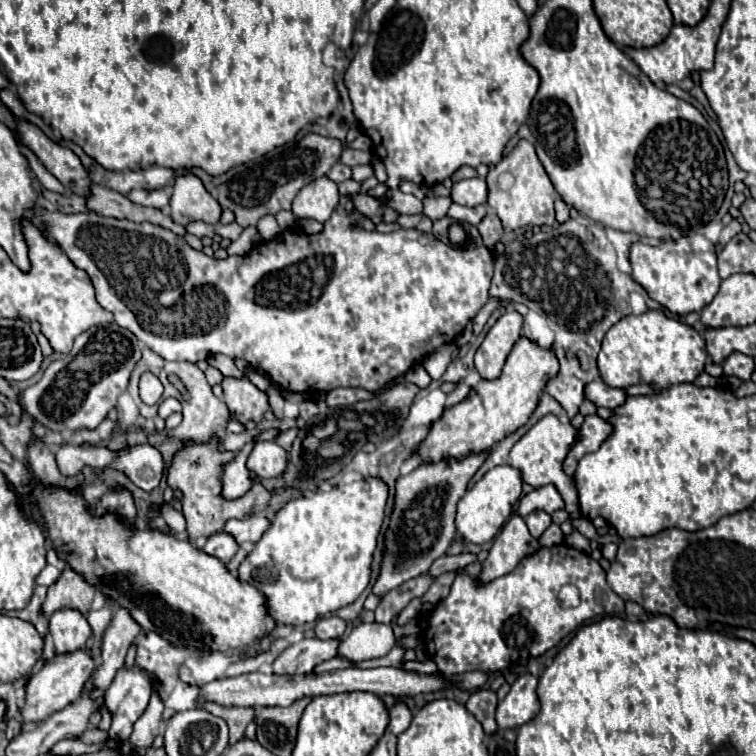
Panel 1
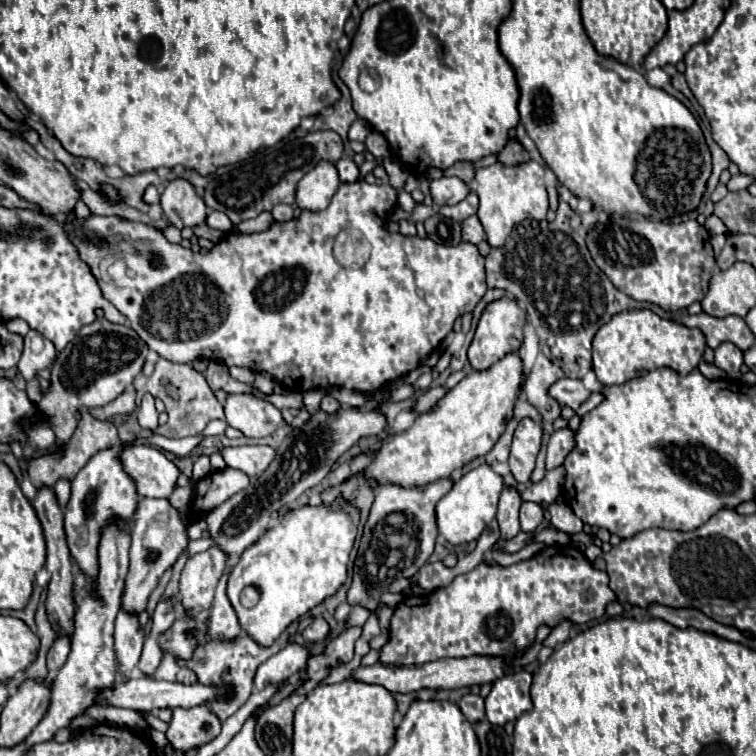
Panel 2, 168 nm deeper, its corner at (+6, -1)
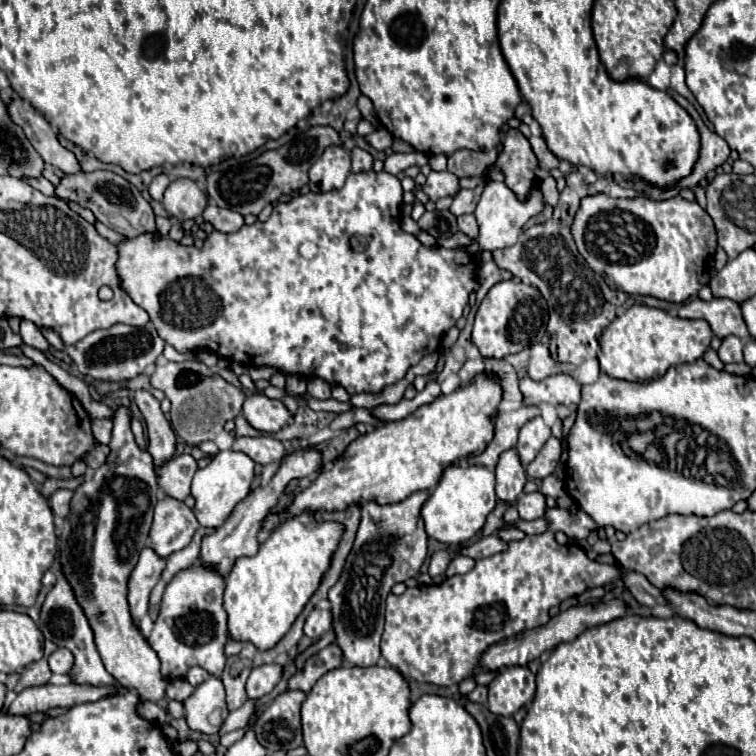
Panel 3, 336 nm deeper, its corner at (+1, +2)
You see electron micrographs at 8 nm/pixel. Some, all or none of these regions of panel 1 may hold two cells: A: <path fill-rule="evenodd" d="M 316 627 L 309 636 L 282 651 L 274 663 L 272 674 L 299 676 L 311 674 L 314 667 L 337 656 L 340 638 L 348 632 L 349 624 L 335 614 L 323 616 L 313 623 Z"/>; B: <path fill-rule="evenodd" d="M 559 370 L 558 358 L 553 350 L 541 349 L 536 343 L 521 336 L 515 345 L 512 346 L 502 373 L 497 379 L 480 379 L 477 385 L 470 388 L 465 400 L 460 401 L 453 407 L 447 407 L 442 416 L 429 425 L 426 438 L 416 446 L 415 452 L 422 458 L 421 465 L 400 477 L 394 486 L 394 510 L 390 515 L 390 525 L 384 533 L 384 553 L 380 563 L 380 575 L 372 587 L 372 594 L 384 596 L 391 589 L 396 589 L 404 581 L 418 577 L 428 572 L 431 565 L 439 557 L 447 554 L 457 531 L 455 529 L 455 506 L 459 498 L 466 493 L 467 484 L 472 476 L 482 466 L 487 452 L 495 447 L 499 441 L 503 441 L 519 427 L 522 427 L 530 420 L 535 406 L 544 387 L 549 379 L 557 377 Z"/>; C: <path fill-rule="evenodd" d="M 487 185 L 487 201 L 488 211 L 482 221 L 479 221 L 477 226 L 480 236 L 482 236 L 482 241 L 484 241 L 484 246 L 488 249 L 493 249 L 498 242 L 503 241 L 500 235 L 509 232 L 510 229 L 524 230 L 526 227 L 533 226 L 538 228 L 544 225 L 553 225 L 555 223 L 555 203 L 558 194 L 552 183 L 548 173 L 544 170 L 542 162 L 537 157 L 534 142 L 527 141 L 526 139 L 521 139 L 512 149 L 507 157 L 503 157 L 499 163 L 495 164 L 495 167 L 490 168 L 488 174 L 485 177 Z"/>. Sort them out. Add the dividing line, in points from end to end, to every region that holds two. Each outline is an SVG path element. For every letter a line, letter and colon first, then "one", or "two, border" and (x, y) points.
A: two, border (313, 635), (323, 639), (339, 639)
B: two, border (486, 452), (471, 452), (459, 460), (446, 458), (437, 462), (422, 462)
C: two, border (489, 209), (493, 211), (499, 223), (506, 231)

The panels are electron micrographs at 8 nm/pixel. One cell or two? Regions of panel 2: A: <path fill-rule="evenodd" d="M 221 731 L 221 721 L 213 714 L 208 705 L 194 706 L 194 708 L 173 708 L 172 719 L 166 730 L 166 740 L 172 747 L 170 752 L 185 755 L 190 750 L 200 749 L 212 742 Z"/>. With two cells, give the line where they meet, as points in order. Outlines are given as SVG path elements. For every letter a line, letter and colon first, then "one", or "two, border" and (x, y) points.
A: one

